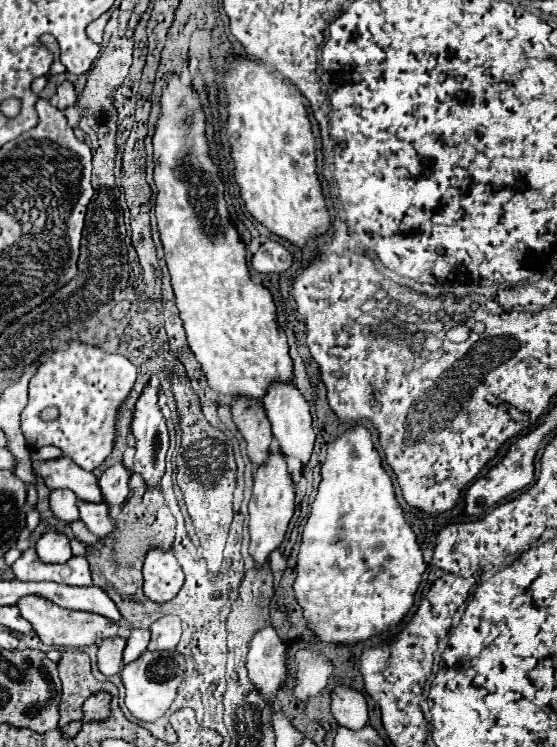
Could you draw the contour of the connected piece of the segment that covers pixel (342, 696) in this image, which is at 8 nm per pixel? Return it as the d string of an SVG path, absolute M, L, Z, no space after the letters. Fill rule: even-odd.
M346 685L332 687L332 715L342 727L360 729L368 723L368 705L360 691Z

